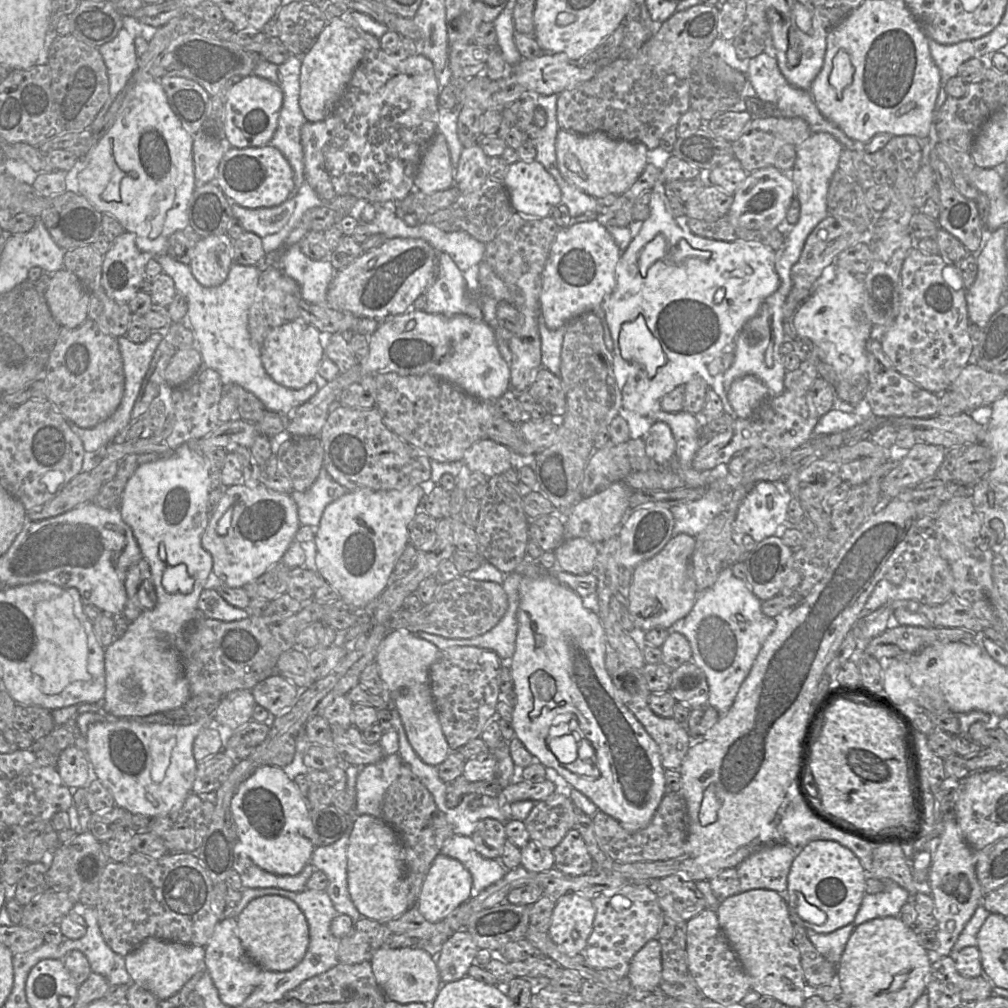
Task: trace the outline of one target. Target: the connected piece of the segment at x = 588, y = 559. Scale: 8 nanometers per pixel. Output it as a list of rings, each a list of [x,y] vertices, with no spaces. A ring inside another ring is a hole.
[[[585,538],[565,539],[555,550],[557,567],[574,575],[594,572],[597,545]]]

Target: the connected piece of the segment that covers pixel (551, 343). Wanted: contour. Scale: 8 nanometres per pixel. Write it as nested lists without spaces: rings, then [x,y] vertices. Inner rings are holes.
[[[540,313],[538,325],[541,339],[542,366],[556,376],[561,376],[561,354],[566,326],[549,329]]]

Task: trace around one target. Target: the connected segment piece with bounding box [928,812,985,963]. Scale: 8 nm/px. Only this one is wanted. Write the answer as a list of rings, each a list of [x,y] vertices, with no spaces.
[[[948,815],[943,830],[934,848],[928,882],[934,901],[934,914],[937,921],[936,934],[938,948],[930,953],[931,963],[951,954],[959,935],[971,919],[976,909],[982,905],[984,894],[978,882],[973,851],[964,841],[954,816]]]

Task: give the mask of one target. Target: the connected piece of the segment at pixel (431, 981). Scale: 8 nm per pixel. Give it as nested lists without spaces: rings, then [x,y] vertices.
[[[380,947],[371,959],[375,979],[386,999],[399,1003],[422,1002],[432,1004],[439,989],[445,984],[438,966],[426,950],[419,947],[387,948]]]

